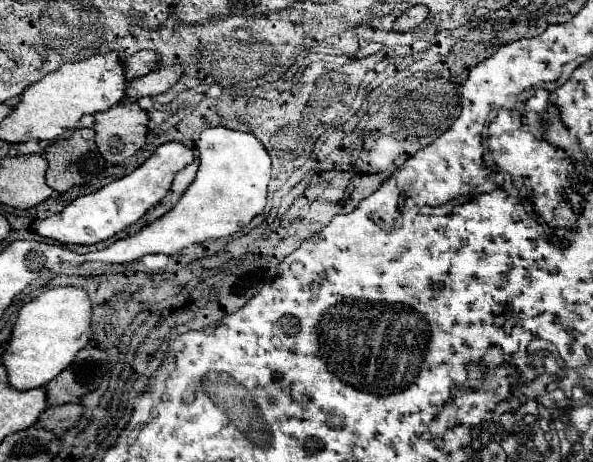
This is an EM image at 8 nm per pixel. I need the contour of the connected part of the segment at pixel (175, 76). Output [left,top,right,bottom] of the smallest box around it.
[126,64,184,100]

